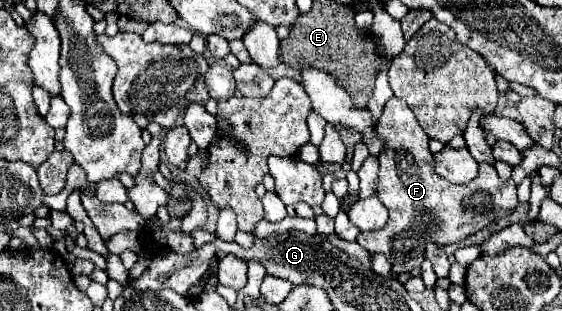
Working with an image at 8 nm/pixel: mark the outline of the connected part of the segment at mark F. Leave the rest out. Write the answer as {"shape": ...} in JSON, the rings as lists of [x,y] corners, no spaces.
{"shape":[[[396,97],[390,99],[384,105],[376,127],[380,129],[380,137],[388,141],[388,149],[384,149],[378,159],[380,171],[376,195],[388,207],[390,219],[380,231],[360,233],[356,237],[356,243],[360,243],[366,251],[382,253],[392,265],[404,265],[418,257],[426,249],[428,241],[438,245],[464,241],[468,235],[516,209],[516,183],[512,179],[502,181],[496,169],[488,163],[482,163],[478,177],[466,185],[454,185],[436,175],[432,169],[432,153],[428,151],[430,139],[404,101]]]}

